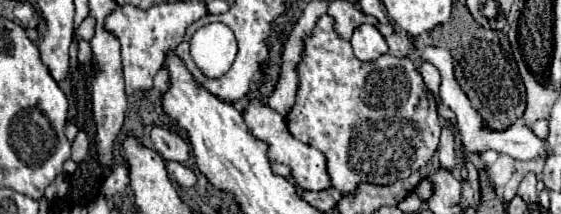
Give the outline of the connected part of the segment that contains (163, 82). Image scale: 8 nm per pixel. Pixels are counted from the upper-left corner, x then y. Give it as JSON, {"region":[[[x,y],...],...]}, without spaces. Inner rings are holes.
{"region":[[[162,66],[162,68],[158,70],[158,74],[154,76],[154,88],[156,88],[156,90],[160,90],[162,94],[170,88],[170,76],[168,76],[166,66]]]}

